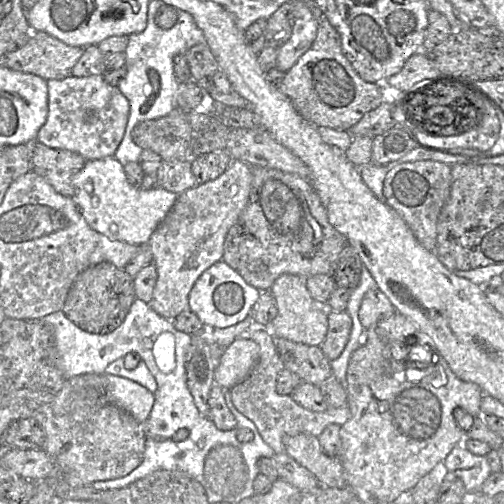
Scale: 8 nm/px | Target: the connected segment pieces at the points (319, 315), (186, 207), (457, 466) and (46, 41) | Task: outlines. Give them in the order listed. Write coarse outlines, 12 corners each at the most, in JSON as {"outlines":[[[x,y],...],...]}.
{"outlines":[[[282,274],[269,291],[272,336],[320,346],[328,308],[305,278]],[[253,167],[178,195],[147,243],[173,320],[248,203]],[[457,445],[445,458],[445,474],[480,493],[491,473],[486,456]],[[46,32],[1,64],[45,80],[63,79],[84,51]]]}

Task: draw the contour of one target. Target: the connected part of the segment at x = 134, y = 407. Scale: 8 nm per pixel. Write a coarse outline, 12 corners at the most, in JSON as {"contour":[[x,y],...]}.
{"contour":[[103,374],[103,394],[140,423],[154,394],[142,385]]}

